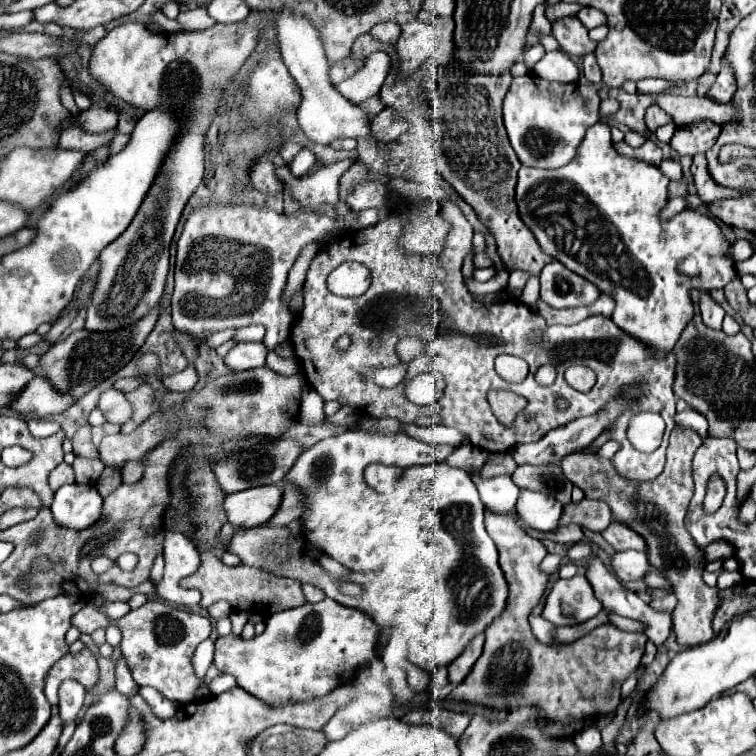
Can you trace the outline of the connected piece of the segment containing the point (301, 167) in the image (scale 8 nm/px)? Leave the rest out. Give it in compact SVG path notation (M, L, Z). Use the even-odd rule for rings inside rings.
M302 148L302 150L296 154L296 158L292 160L292 164L290 164L290 172L292 172L294 176L304 176L304 174L312 168L314 162L316 162L314 154L312 154L310 150Z

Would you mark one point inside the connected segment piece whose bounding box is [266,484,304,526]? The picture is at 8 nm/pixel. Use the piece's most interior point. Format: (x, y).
(291, 508)

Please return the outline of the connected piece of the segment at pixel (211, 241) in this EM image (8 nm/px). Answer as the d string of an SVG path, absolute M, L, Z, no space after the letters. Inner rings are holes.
M210 202L194 208L178 240L174 328L202 340L226 328L262 324L266 326L266 346L274 350L290 336L292 312L282 306L280 296L298 252L308 242L324 240L330 232L344 228L344 220L310 210L278 214L266 206L236 202Z

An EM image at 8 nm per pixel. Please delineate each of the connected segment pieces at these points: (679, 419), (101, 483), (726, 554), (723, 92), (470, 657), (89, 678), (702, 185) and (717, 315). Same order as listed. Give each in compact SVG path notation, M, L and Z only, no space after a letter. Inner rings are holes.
M686 408L684 412L678 412L676 416L674 416L674 422L678 424L678 426L686 426L686 428L690 428L690 430L696 430L702 438L706 438L706 430L708 430L708 422L704 420L704 416L702 414L698 414L698 412L692 412L690 408Z
M106 467L97 484L95 484L95 488L102 497L105 497L114 490L114 487L118 487L121 483L122 477L120 472L110 467Z
M714 542L710 546L704 548L704 560L706 562L714 562L714 560L722 560L722 558L732 558L734 556L734 548L726 542Z
M722 66L720 74L716 76L716 80L712 82L710 90L704 94L704 98L714 100L716 104L728 104L732 94L736 92L736 82L732 78L732 70L730 66Z
M484 636L474 638L472 646L468 646L468 650L464 650L464 654L460 654L460 658L456 658L456 662L452 662L452 666L448 666L450 684L460 684L470 674L472 666L476 664L476 660L482 654L482 646L484 646Z
M88 648L82 650L76 656L66 654L48 672L46 686L44 686L44 694L46 694L47 700L52 706L59 704L58 688L60 688L63 680L76 680L76 682L86 686L86 690L88 690L88 686L96 686L98 670L100 670L98 668L98 660L96 660L96 656Z
M696 154L694 156L690 170L692 170L692 176L694 176L696 192L698 192L702 202L714 202L714 200L720 200L724 196L724 190L718 184L714 184L714 180L708 174L704 154Z
M700 290L698 296L698 310L702 314L702 320L710 328L722 328L722 318L724 318L724 308L714 300L714 296L706 290Z

